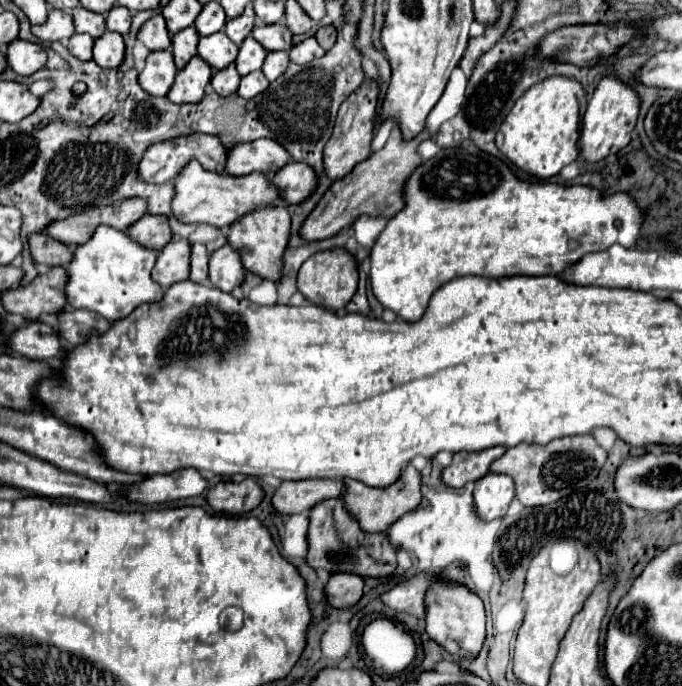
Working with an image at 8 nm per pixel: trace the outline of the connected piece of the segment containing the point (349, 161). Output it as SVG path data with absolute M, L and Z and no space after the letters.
M364 82L360 86L360 90L356 90L356 94L350 94L350 98L342 102L338 116L336 116L332 138L324 146L324 172L328 178L332 178L332 180L346 178L358 162L368 158L370 142L372 142L372 130L374 130L372 118L376 116L376 104L378 104L376 98L378 98L376 84Z

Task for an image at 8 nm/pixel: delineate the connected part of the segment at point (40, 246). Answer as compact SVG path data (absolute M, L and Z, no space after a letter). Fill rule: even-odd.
M44 232L30 234L28 244L30 244L30 254L34 262L46 264L46 266L62 266L62 264L66 266L68 258L72 258L72 250L66 244L50 238Z

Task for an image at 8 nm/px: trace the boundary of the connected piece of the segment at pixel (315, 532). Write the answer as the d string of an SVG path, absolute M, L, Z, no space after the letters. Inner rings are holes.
M334 498L324 500L324 502L316 504L310 510L310 532L308 532L308 554L306 554L308 566L312 566L312 568L324 568L328 572L348 572L348 574L358 574L358 576L388 576L388 574L394 572L396 564L390 566L390 564L384 564L384 562L376 562L370 556L366 556L362 550L346 548L338 540L336 530L334 530L334 524L338 520L340 522L352 522L350 514L344 510L344 504L338 502L338 500L334 500Z

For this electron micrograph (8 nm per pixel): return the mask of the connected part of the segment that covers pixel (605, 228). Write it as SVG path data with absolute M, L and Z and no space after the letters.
M474 144L456 146L456 148L444 148L434 158L430 158L430 160L422 162L420 166L416 166L416 170L404 182L402 198L404 198L404 208L394 218L390 218L386 222L386 228L380 232L380 236L374 242L374 248L370 250L370 284L372 284L372 292L374 292L376 300L386 310L392 310L398 318L402 318L406 322L420 320L426 306L428 306L430 296L434 294L434 290L440 288L442 284L454 280L454 278L460 278L460 276L482 276L482 278L558 276L558 274L562 274L562 270L568 264L580 260L584 254L596 252L596 250L606 250L614 242L622 244L626 248L634 248L638 238L640 238L640 224L642 224L642 216L644 216L644 212L636 206L636 202L628 194L602 196L598 190L588 188L588 186L560 186L560 184L552 184L552 182L522 182L512 174L512 170L508 168L508 164L504 160L498 160L498 158L482 152Z

